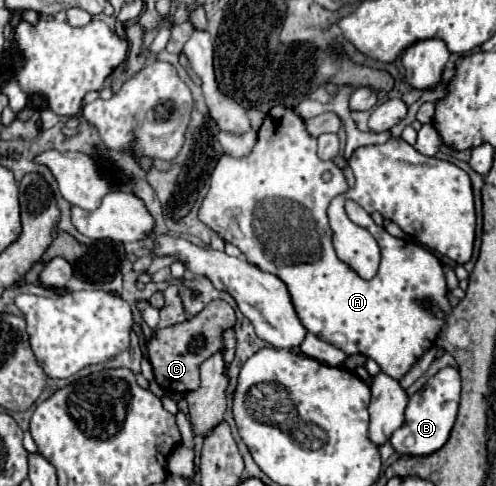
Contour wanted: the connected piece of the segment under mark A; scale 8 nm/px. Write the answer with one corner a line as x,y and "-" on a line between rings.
274,107
264,119
264,125
258,133
258,143
248,159
232,159
228,155
220,157
210,177
210,191
200,207
200,221
214,229
224,241
236,245
246,255
250,265
282,279
282,283
288,287
292,305
302,325
312,335
338,347
346,355
360,353
374,359
386,375
400,381
422,357
422,353
434,347
434,341
442,329
442,319
438,319
432,309
440,309
442,313
448,313
452,309
446,297
444,267
430,249
412,241
392,237
384,227
378,227
358,203
346,201
348,217
356,221
356,225
368,229
382,251
378,273
370,281
358,277
350,265
342,263
336,257
336,251
332,247
332,229
326,215
330,201
346,189
348,183
334,161
322,161
316,155
316,139
308,135
304,121
286,107

